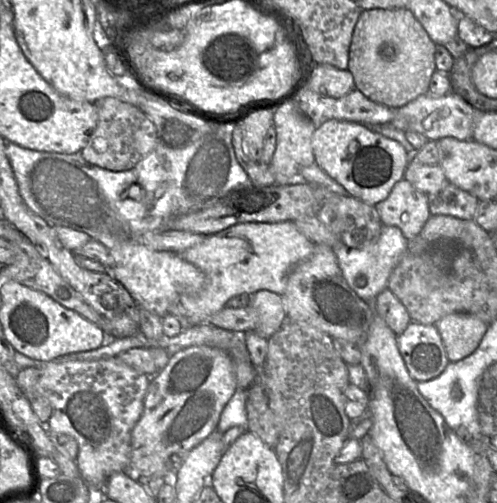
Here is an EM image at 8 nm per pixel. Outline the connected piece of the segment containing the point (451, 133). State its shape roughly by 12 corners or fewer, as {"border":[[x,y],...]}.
{"border":[[451,91],[396,108],[389,123],[428,140],[472,139],[475,109]]}

